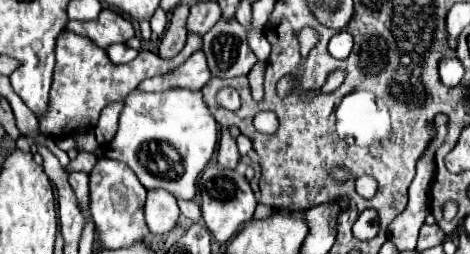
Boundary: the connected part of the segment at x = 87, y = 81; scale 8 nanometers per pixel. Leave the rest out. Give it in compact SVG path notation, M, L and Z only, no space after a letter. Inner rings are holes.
M64 30L64 34L60 34L60 40L56 44L56 66L54 66L54 80L50 88L48 110L38 118L40 134L46 134L46 136L50 134L58 138L58 136L68 136L70 132L76 132L80 128L96 126L104 106L124 100L142 80L154 78L158 74L166 74L176 66L184 64L186 58L200 48L202 48L202 38L196 34L190 34L182 52L170 60L164 60L150 51L140 50L133 61L116 66L110 62L106 50L92 44L90 38L82 38L74 32Z

